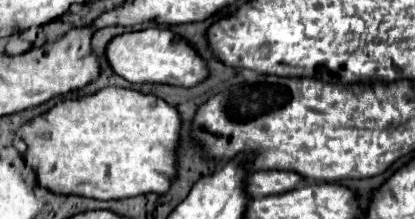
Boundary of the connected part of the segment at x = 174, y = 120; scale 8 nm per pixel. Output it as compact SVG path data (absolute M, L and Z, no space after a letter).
M104 87L92 95L78 99L62 99L48 113L28 121L18 129L18 137L26 143L24 163L36 173L40 187L56 195L80 195L90 199L124 199L144 193L166 193L176 177L176 155L180 115L166 101L144 95L134 89Z

